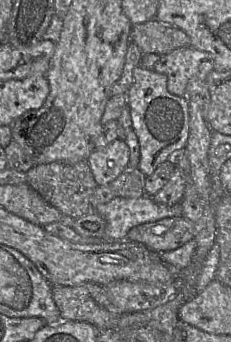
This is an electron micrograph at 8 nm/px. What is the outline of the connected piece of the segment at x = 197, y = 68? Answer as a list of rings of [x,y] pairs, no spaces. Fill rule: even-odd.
[[[183,47],[161,56],[153,70],[167,76],[169,93],[185,96],[189,81],[207,81],[208,75],[214,70],[214,59],[208,52]]]

